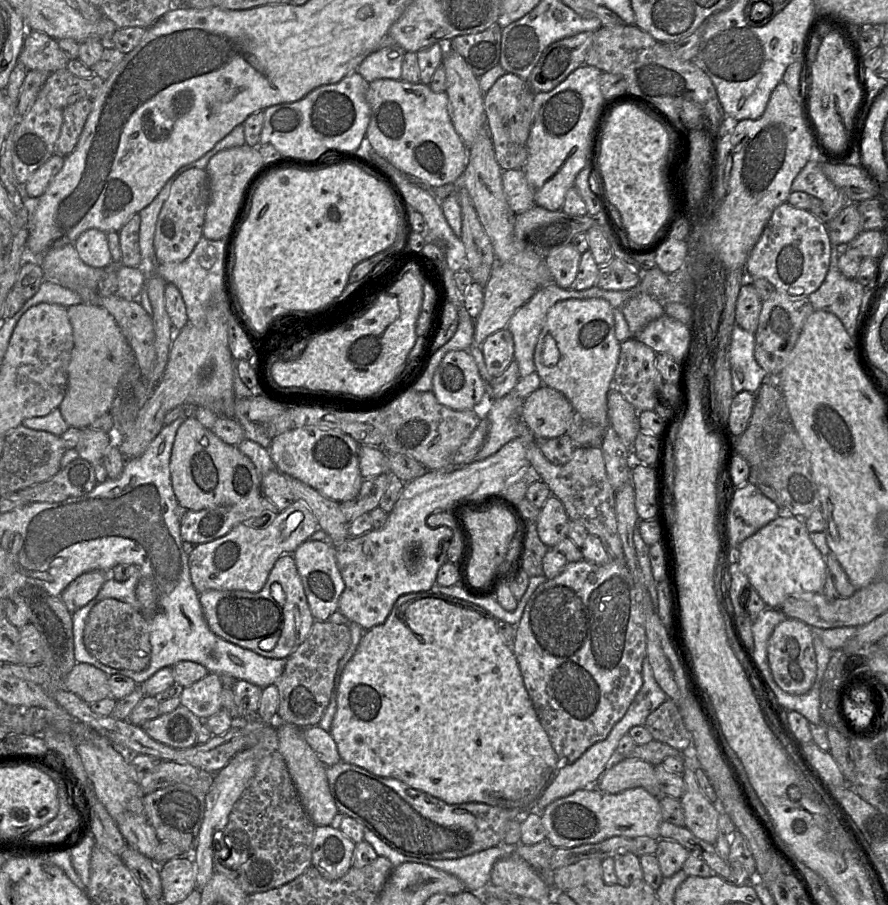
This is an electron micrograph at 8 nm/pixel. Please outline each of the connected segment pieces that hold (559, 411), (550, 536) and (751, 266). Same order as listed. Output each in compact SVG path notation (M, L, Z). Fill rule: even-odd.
M543 384L523 400L522 419L537 439L566 434L573 414L569 400L561 392Z
M551 494L536 519L540 540L548 547L558 544L567 537L569 520L562 502Z
M787 202L779 205L745 265L749 281L767 279L781 293L809 296L823 283L830 265L831 242L827 226L809 210L793 207Z

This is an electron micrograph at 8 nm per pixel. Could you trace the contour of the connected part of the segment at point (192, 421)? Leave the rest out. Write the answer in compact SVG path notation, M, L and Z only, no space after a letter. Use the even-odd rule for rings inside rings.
M187 418L178 428L170 459L171 482L178 504L188 511L233 506L257 500L262 495L260 475L237 446L222 441L196 418Z

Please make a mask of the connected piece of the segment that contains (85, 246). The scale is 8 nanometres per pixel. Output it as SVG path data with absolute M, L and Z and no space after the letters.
M88 229L74 241L81 260L94 268L105 268L112 263L107 234L99 229Z

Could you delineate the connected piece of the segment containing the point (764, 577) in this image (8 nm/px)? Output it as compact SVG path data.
M780 509L777 518L763 526L752 536L745 539L739 546L738 565L747 576L749 583L755 588L768 608L779 608L784 600L793 593L822 593L827 566L824 557L813 544L802 518L798 518Z

